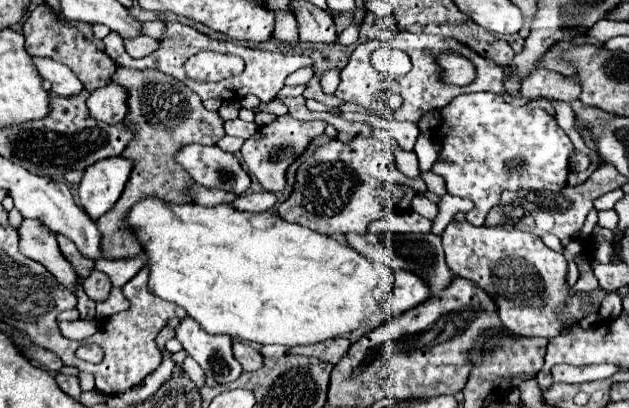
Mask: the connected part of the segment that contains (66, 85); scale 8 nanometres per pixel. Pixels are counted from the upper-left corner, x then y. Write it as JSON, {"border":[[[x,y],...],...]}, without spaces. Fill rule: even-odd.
{"border":[[[32,56],[32,64],[44,80],[50,80],[52,92],[56,92],[56,94],[72,96],[72,94],[78,94],[84,88],[82,82],[74,76],[74,72],[68,66],[56,62],[56,60]]]}

